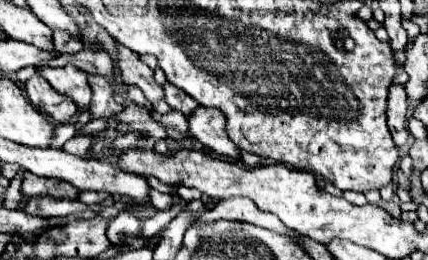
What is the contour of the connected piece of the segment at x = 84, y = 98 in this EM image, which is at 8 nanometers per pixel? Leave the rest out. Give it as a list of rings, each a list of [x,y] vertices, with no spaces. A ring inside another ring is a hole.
[[[67,63],[63,67],[45,67],[45,65],[39,65],[37,73],[41,77],[45,77],[55,87],[55,91],[67,93],[79,105],[79,109],[89,107],[91,87],[87,83],[87,73],[85,71],[81,71],[75,65]]]

